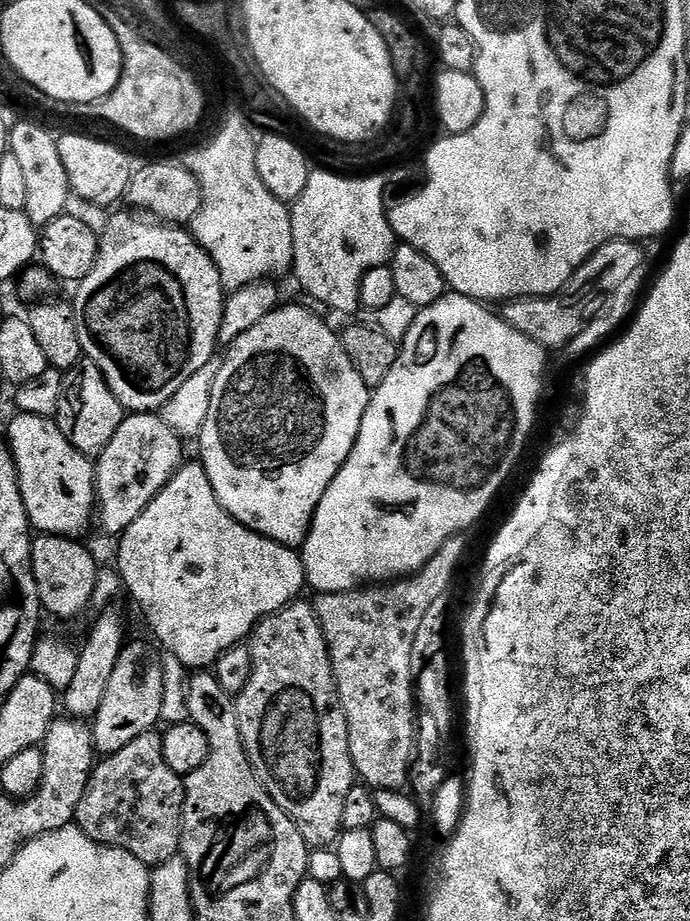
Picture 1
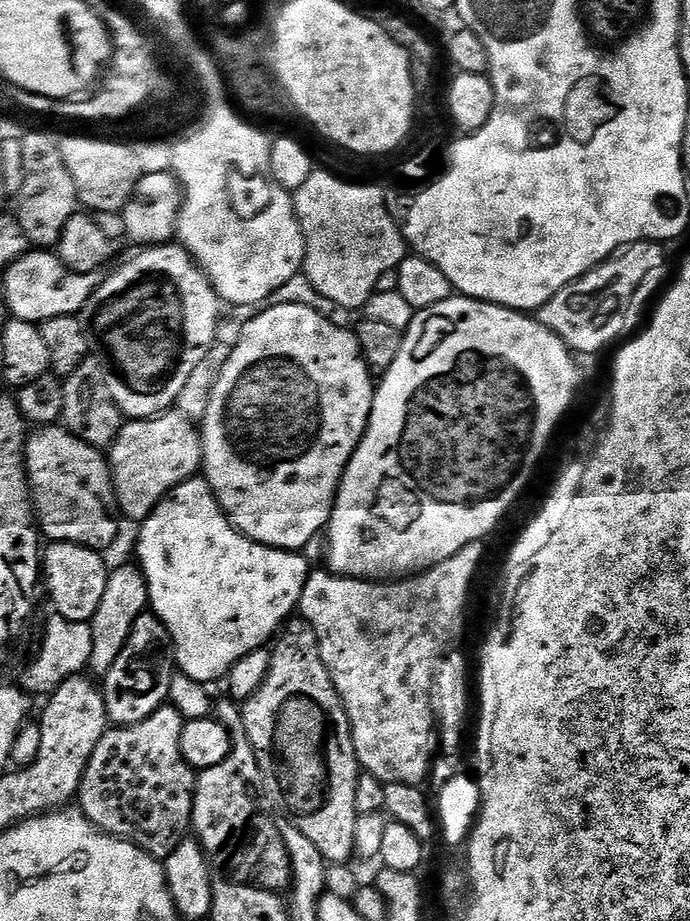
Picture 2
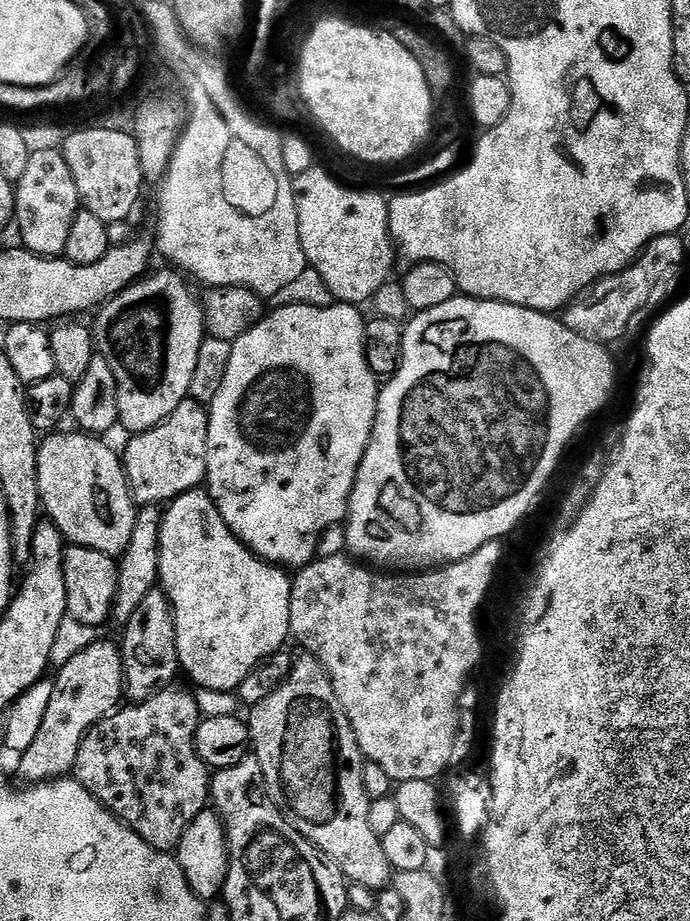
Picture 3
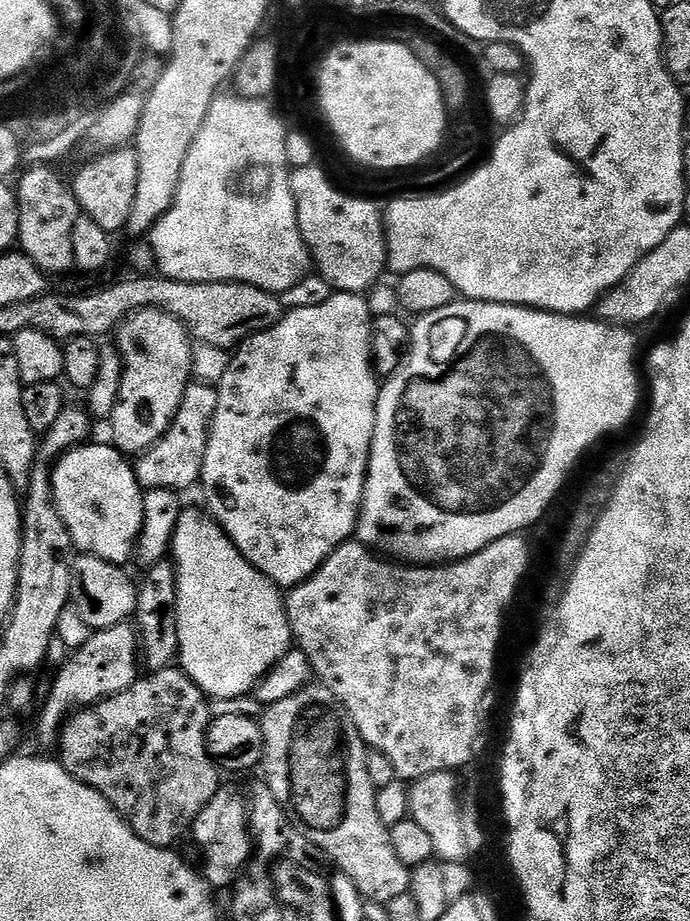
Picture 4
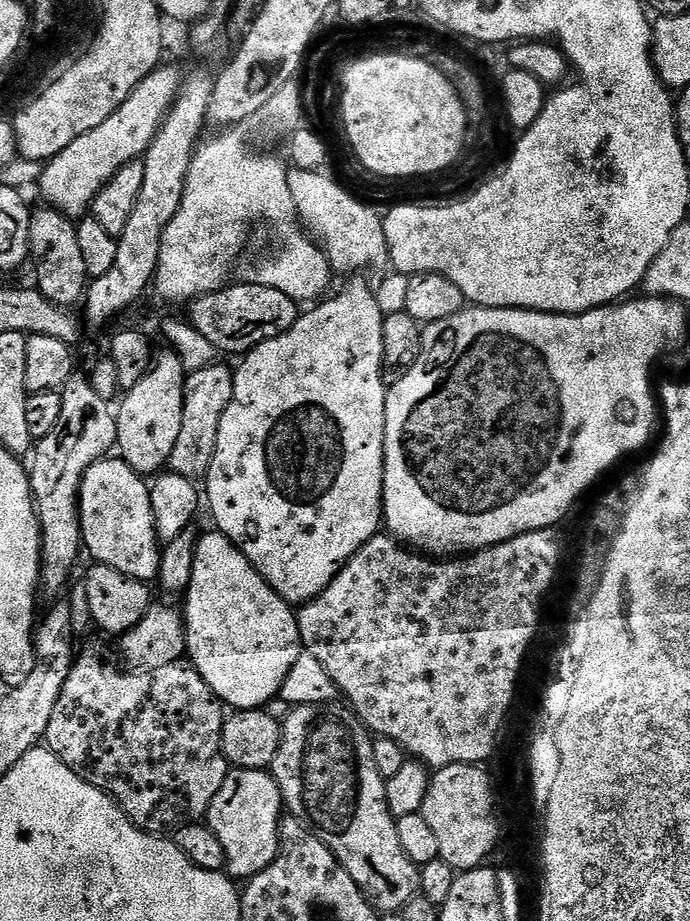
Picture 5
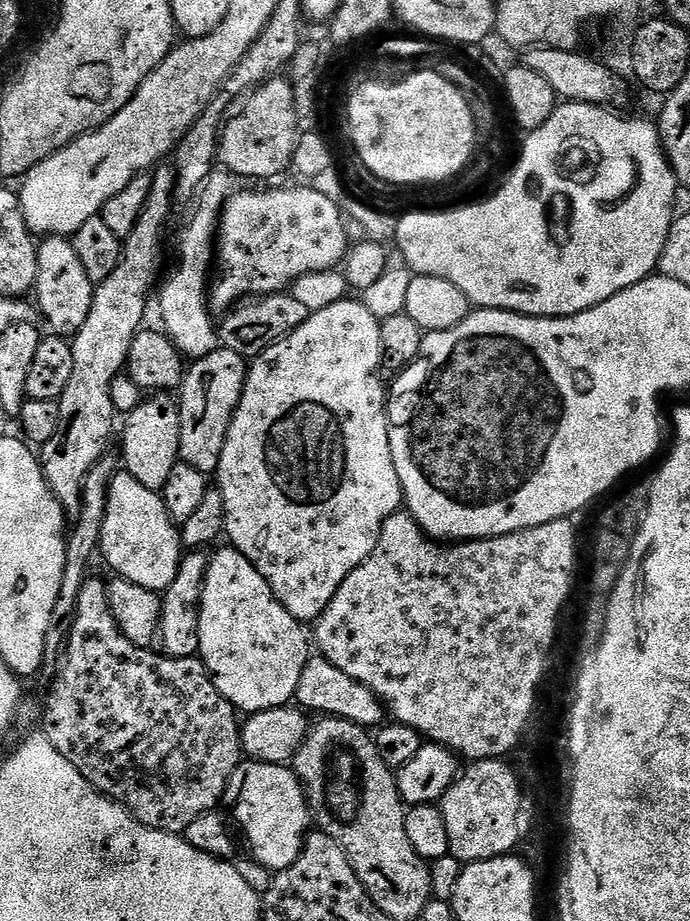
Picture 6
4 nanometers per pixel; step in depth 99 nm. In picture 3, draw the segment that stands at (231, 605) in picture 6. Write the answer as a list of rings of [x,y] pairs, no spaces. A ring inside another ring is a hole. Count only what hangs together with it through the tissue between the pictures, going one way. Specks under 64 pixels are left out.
[[[197,490],[187,492],[171,501],[163,509],[160,517],[160,579],[159,587],[164,589],[168,600],[172,603],[172,616],[176,620],[176,645],[178,646],[178,658],[183,675],[189,676],[200,688],[209,688],[212,692],[232,692],[239,689],[242,678],[250,674],[266,658],[273,656],[275,652],[281,651],[285,647],[284,643],[290,640],[290,594],[292,593],[293,577],[285,569],[268,564],[265,560],[255,556],[245,544],[229,528],[218,510],[218,506],[213,502],[207,491]]]

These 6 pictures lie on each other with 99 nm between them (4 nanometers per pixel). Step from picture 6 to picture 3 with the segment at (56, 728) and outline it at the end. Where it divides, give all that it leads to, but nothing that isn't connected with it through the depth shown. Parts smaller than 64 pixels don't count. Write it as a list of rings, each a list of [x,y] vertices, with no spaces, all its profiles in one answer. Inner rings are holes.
[[[177,686],[163,688],[141,704],[129,703],[100,720],[82,738],[74,769],[74,779],[151,848],[171,853],[179,848],[186,826],[206,811],[210,804],[210,770],[196,756],[196,731],[202,719],[200,704]]]

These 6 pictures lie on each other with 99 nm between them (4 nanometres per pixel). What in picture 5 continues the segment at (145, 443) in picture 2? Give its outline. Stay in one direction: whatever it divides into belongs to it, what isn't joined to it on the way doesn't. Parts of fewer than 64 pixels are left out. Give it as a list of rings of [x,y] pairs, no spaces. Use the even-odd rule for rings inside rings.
[[[213,362],[202,370],[187,373],[184,381],[182,430],[178,433],[178,442],[174,442],[167,467],[174,474],[193,482],[203,481],[207,477],[218,442],[218,426],[226,406],[232,401],[233,369],[220,363]]]

